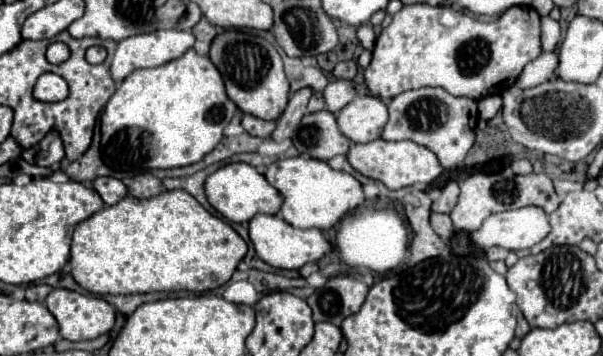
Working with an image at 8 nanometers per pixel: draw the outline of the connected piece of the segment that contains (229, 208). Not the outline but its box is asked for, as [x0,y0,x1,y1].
[205,162,281,222]

